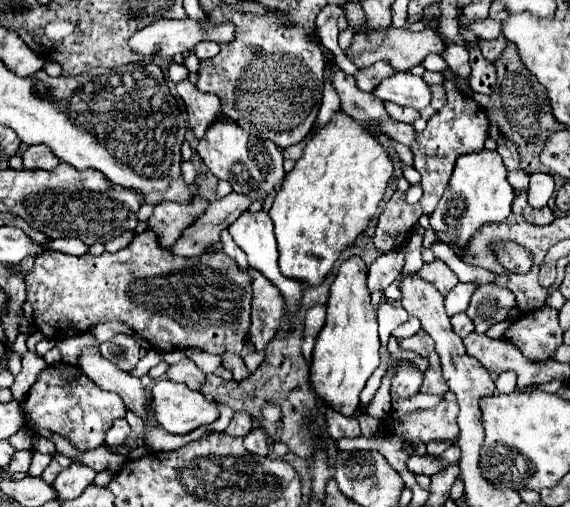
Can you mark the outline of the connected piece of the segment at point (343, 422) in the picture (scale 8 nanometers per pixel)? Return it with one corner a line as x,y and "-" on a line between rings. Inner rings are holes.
323,406
323,416
327,420
327,432
333,440
337,438
343,438
343,436
349,436
349,438
355,438
355,436
361,436
361,428
359,428
359,416
363,414
369,414
367,412
367,406
361,406
357,408
357,412
353,412
349,418
343,416
343,414
337,414
333,408
329,406

